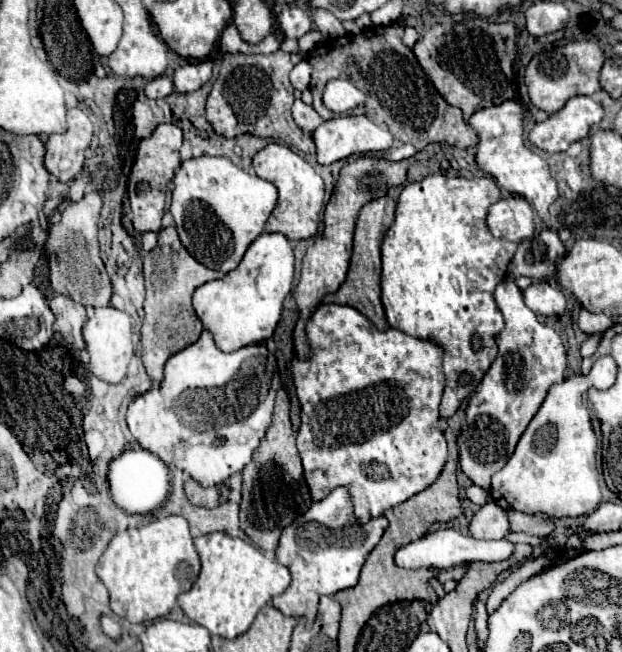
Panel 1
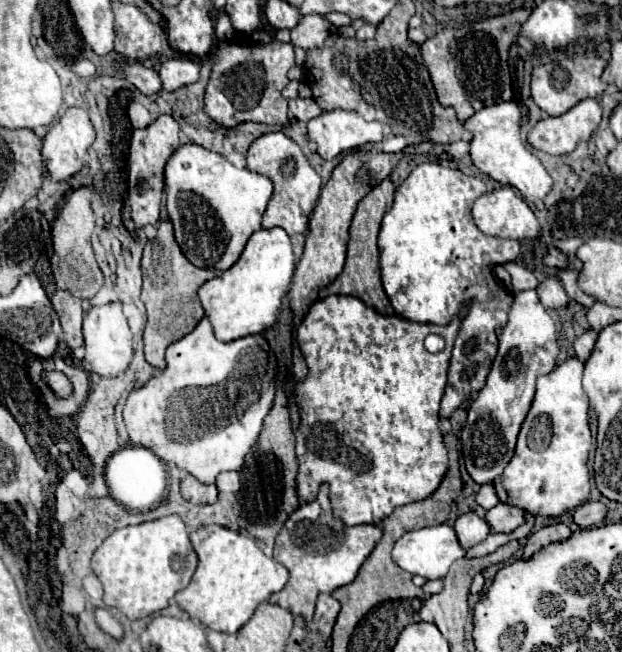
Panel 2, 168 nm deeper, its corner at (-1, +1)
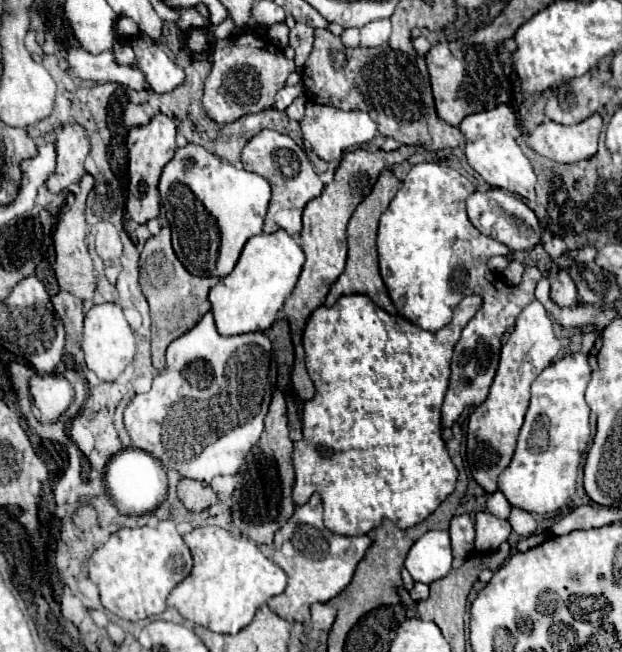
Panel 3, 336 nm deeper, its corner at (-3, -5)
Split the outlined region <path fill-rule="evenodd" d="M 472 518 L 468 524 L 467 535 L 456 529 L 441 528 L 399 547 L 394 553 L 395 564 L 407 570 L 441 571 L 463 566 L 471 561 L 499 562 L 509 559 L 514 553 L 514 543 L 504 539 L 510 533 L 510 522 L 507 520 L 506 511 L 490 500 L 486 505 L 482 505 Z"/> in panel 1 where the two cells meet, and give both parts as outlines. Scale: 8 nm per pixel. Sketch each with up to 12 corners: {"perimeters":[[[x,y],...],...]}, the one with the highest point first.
{"perimeters":[[[491,500],[475,512],[468,534],[504,539],[510,533],[506,511]],[[441,528],[399,547],[407,570],[449,570],[505,561],[508,539],[482,540]]]}

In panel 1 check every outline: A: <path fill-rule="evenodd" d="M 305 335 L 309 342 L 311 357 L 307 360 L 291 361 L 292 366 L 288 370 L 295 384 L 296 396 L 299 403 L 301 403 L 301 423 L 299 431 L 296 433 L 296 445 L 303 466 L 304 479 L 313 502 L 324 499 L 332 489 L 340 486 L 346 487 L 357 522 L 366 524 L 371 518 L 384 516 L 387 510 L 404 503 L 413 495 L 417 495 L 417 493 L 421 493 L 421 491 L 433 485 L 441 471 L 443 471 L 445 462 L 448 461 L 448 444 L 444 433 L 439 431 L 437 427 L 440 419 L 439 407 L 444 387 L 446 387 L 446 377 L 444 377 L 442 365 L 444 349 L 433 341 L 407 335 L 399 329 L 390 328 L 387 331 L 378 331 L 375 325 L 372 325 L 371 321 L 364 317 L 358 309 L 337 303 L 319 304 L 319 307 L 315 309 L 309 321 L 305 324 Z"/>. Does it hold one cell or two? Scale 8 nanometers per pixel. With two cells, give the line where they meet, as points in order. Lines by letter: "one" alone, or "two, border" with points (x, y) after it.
A: one

